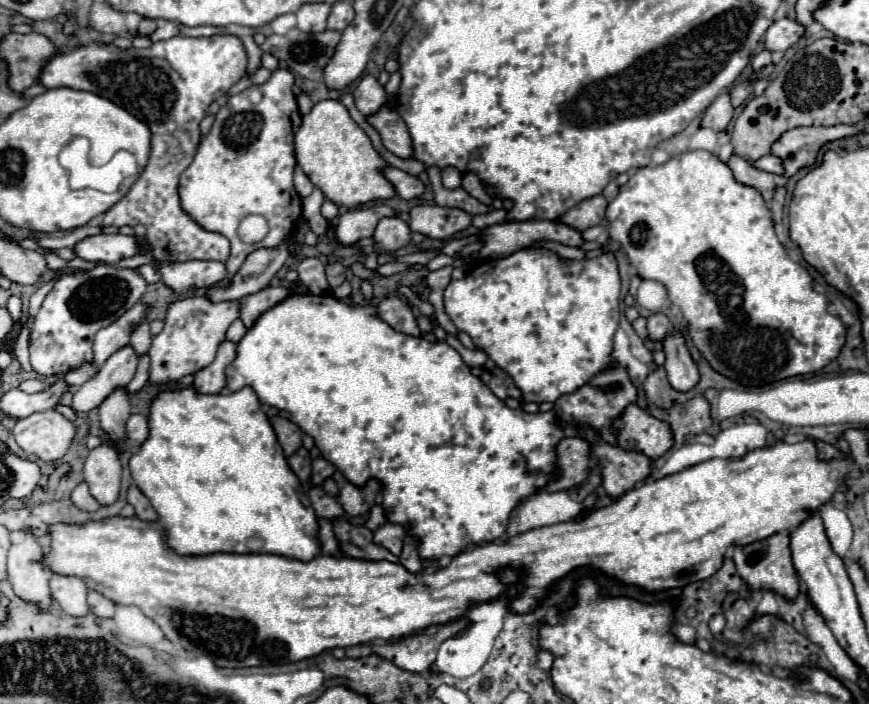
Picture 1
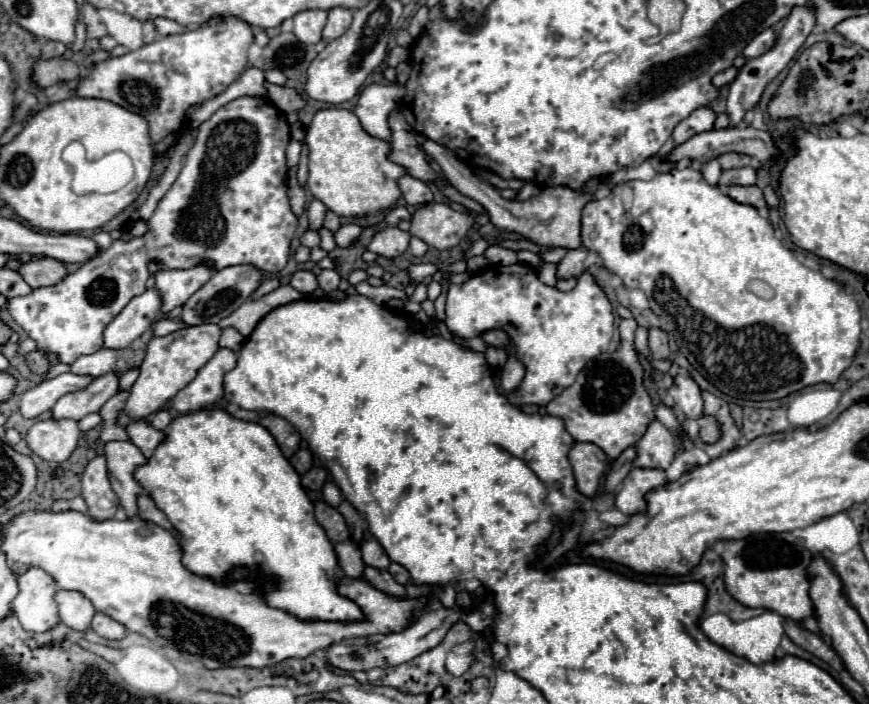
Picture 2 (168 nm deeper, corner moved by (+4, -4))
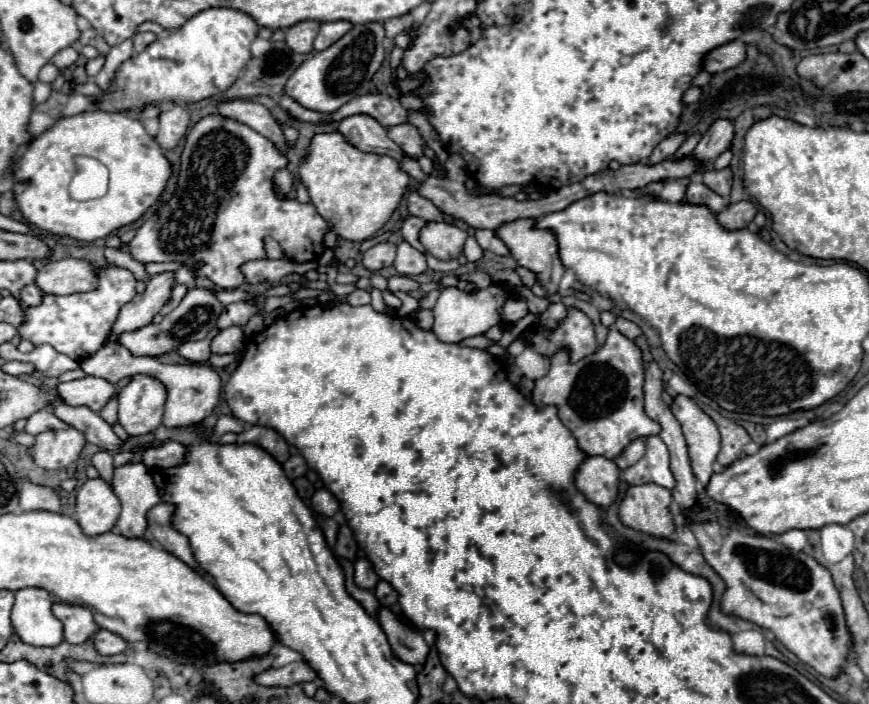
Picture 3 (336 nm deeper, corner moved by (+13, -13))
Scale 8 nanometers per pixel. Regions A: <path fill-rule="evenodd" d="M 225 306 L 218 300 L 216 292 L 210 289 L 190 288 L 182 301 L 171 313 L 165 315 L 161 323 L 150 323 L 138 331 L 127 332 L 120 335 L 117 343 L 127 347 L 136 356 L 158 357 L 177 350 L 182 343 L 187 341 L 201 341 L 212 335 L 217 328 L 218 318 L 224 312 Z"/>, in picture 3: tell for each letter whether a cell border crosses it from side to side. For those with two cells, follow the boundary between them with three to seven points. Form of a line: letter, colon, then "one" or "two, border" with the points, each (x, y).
A: one

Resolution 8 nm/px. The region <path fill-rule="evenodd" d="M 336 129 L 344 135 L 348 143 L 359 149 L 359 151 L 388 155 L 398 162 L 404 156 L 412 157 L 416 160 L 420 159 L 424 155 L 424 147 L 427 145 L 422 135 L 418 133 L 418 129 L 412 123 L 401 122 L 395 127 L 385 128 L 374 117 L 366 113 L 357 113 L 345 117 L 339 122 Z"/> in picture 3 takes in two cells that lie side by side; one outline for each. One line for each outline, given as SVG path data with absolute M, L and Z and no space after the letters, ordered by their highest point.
M366 113L345 117L336 129L359 151L388 155L398 162L405 156L401 147L388 137L387 128Z
M401 122L395 127L387 128L387 132L388 137L401 147L405 156L418 160L424 155L424 147L427 145L426 141L412 123Z

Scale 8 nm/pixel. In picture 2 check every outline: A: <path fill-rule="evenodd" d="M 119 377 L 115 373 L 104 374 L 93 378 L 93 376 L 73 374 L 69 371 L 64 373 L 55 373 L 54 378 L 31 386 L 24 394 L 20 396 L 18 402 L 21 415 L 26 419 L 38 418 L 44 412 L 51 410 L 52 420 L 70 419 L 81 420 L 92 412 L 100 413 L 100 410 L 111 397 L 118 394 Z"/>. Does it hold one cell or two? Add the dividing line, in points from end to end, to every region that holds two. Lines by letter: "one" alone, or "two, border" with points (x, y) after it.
A: two, border (93, 378), (84, 388), (65, 393), (51, 409)

